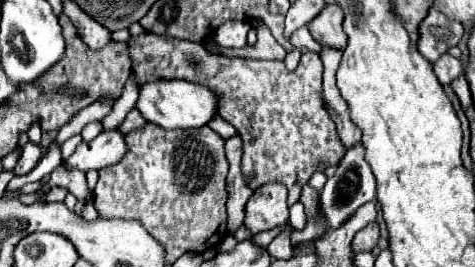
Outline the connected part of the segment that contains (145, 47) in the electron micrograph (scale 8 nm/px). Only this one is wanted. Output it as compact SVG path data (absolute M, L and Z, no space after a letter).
M156 34L130 36L126 44L138 88L154 80L180 78L204 84L216 92L218 114L242 136L242 172L252 190L270 182L282 182L288 188L288 206L292 206L314 172L340 162L344 146L336 140L336 126L324 106L323 63L318 54L304 52L298 68L290 72L278 60L216 56L202 44Z

